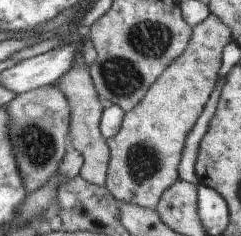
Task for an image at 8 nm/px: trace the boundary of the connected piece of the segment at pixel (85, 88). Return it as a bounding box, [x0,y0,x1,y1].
[55,55,111,187]

